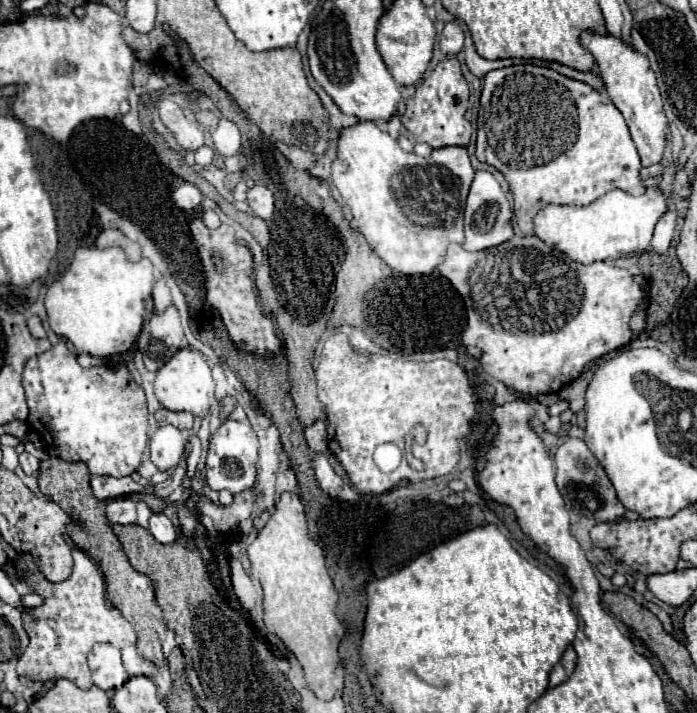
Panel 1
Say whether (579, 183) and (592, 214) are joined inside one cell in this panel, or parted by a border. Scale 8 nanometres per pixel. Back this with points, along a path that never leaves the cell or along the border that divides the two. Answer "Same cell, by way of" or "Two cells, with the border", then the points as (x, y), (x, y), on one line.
Two cells, with the border (546, 207), (552, 204), (587, 206), (594, 203), (605, 193), (613, 191), (613, 189), (626, 191)

